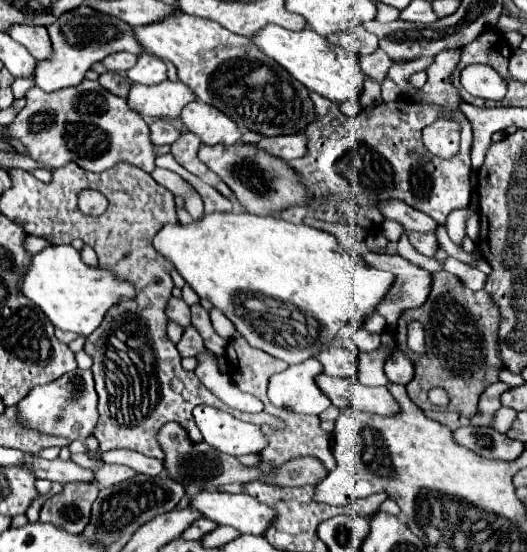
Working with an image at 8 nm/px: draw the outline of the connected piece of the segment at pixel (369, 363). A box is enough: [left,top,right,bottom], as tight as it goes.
[358,345,392,387]

